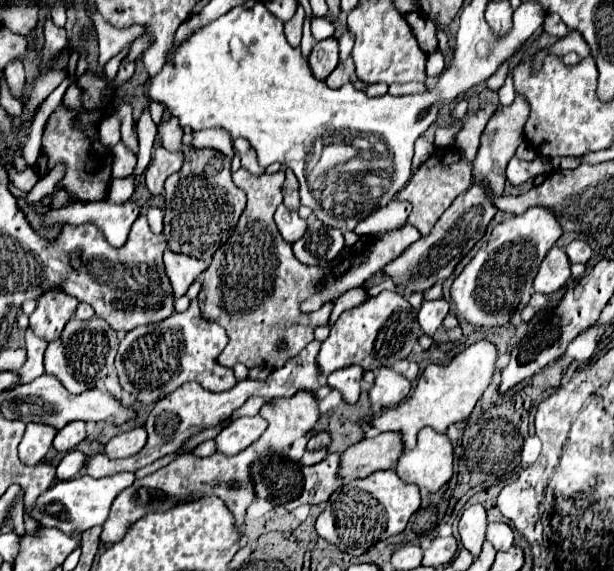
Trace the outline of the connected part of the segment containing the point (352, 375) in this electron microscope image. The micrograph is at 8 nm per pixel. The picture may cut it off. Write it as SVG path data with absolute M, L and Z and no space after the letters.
M349 366L349 368L341 368L333 374L329 374L327 386L333 390L339 390L347 404L355 404L359 400L359 392L361 392L361 388L359 388L361 378L363 378L363 368Z

